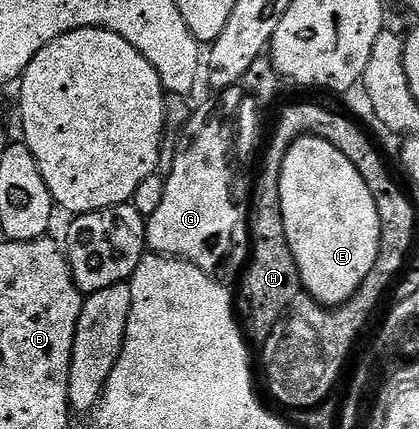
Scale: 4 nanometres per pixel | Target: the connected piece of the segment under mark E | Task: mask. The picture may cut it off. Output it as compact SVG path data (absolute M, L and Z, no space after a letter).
M318 135L298 137L293 143L293 147L289 147L289 151L285 155L285 163L281 167L280 201L281 215L285 219L285 235L289 239L293 259L297 263L299 274L303 280L303 289L324 307L346 305L349 298L361 287L361 283L365 283L369 271L373 271L373 263L377 263L379 258L379 242L383 240L383 228L381 219L377 215L377 203L373 199L369 187L365 187L365 179L361 179L361 171L357 171L357 167L353 167L353 163L349 163L349 159L345 159L345 155L341 155L341 151L337 151L337 147L333 147L333 143L329 143L326 137Z

